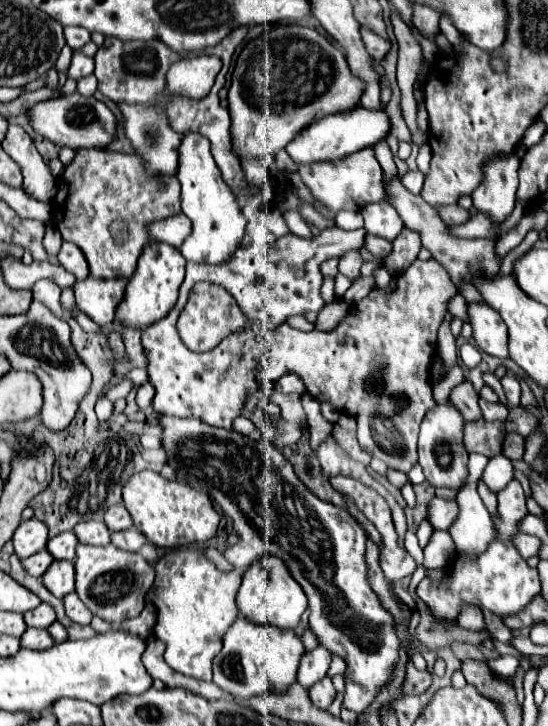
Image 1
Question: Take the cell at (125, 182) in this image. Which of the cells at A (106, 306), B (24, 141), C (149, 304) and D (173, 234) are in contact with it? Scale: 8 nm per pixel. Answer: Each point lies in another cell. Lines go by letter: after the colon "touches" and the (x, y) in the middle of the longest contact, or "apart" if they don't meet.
A: touches (109, 277)
B: touches (55, 192)
C: touches (138, 259)
D: touches (160, 220)

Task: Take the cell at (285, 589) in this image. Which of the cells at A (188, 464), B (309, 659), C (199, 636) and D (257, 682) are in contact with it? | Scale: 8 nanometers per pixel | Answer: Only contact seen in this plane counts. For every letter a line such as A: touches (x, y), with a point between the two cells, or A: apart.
A: touches (288, 570)
B: apart
C: touches (237, 592)
D: touches (265, 624)

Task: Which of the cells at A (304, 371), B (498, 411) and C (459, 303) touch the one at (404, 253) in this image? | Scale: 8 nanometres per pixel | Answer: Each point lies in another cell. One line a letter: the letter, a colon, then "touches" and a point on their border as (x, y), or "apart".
A: touches (406, 269)
B: apart
C: apart

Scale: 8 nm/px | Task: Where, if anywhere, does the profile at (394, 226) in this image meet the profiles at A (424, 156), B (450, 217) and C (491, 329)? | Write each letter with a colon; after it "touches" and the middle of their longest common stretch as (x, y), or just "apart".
A: apart
B: apart
C: apart

